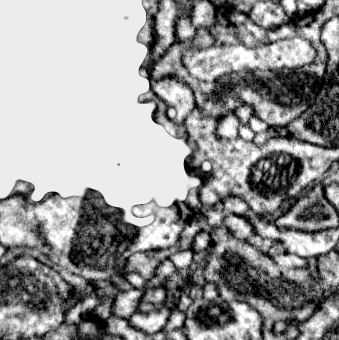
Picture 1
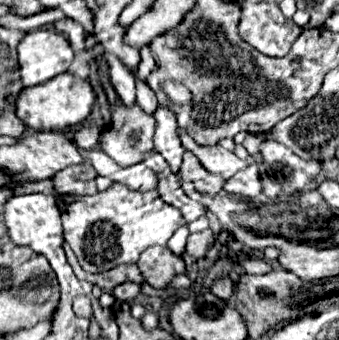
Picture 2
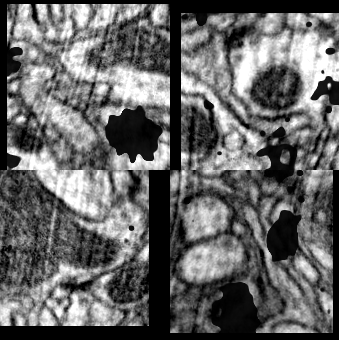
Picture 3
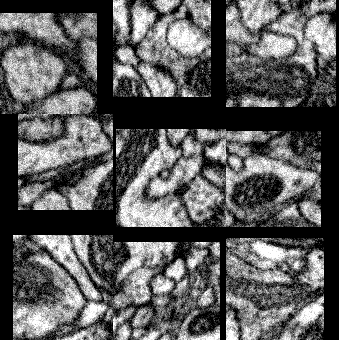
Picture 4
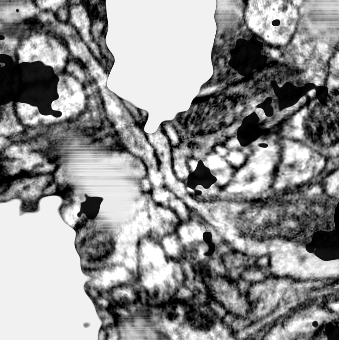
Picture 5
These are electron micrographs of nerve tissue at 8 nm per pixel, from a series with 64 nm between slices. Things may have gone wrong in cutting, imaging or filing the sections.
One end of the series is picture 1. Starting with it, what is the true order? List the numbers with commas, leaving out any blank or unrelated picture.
1, 4, 2, 5, 3

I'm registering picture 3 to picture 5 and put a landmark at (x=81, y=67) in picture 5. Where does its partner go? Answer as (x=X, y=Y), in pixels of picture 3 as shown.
(x=247, y=229)

